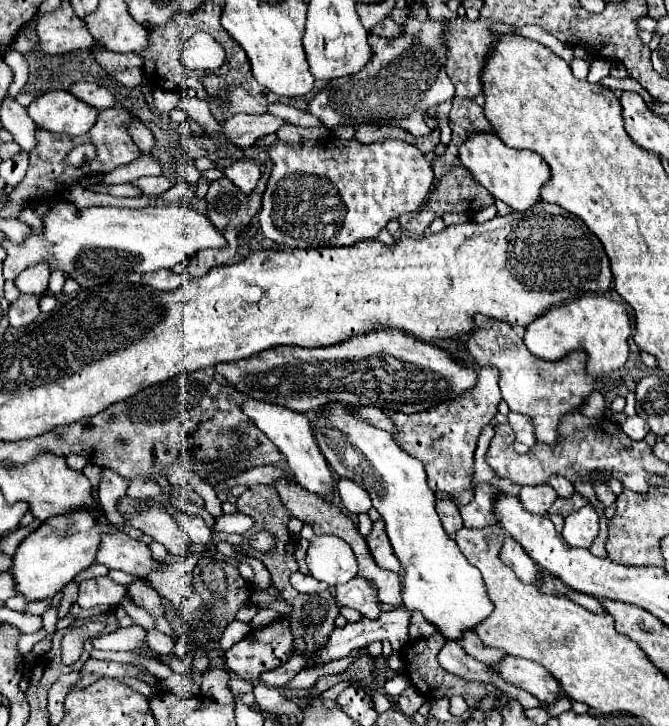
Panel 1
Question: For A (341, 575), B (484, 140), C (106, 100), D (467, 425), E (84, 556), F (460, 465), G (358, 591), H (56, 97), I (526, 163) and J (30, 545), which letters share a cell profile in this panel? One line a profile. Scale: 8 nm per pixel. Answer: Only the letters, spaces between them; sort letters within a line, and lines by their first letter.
A
B I
C
D F
E J
G
H

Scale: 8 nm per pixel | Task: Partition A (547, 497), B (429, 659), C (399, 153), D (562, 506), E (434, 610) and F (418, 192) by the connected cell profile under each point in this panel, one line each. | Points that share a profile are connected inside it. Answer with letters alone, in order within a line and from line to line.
A
B
C F
D
E

